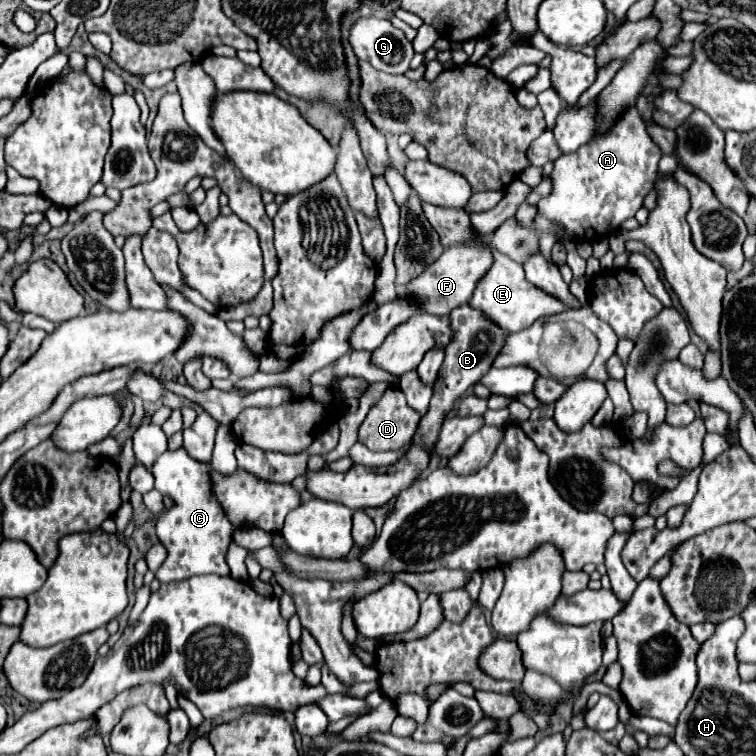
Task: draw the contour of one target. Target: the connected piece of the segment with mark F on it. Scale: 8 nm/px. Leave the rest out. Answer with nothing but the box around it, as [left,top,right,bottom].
[406,247,492,317]

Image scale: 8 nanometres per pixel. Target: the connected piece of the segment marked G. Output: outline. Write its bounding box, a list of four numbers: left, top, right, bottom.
[350,19,414,75]

